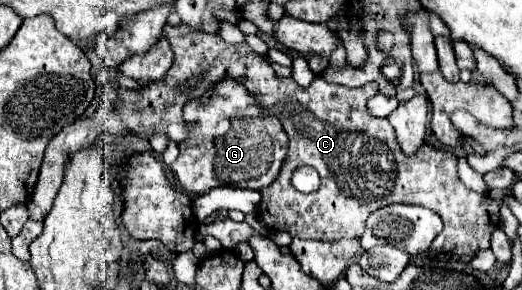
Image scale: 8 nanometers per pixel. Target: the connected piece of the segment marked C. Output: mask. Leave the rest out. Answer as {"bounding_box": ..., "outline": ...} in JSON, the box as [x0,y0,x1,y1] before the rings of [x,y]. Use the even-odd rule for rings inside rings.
{"bounding_box":[27,26,501,256],"outline":[[[165,26],[163,36],[167,38],[167,42],[173,48],[173,64],[167,70],[163,80],[147,84],[147,86],[137,88],[137,90],[121,88],[119,90],[119,98],[121,98],[119,104],[103,102],[91,118],[75,120],[73,124],[65,126],[61,130],[61,134],[57,134],[51,140],[51,144],[47,146],[47,154],[45,154],[41,172],[39,172],[39,180],[37,180],[35,190],[33,190],[33,194],[27,202],[31,220],[43,222],[45,216],[49,214],[49,210],[53,208],[53,200],[59,192],[61,182],[63,182],[63,166],[65,166],[67,158],[71,156],[71,152],[81,150],[83,146],[91,144],[97,136],[101,136],[105,132],[121,134],[125,130],[139,132],[145,138],[153,130],[159,130],[159,132],[165,132],[169,136],[169,140],[181,142],[183,138],[189,136],[189,128],[191,128],[183,120],[183,106],[187,104],[187,100],[199,100],[207,94],[207,90],[211,90],[221,80],[233,78],[247,88],[247,92],[257,100],[257,104],[267,114],[275,116],[283,124],[283,128],[289,136],[289,148],[287,148],[287,158],[283,162],[283,170],[277,176],[277,180],[271,186],[267,186],[267,190],[261,192],[263,198],[261,198],[261,206],[257,210],[259,218],[267,224],[267,228],[271,232],[285,230],[291,236],[311,238],[311,240],[321,240],[321,242],[339,242],[343,238],[357,238],[363,232],[363,222],[367,220],[367,216],[371,212],[375,212],[377,208],[383,208],[387,204],[401,202],[401,204],[427,206],[429,210],[433,210],[435,214],[439,214],[443,218],[443,230],[431,244],[433,254],[455,252],[459,256],[465,256],[465,254],[475,254],[481,248],[489,248],[489,238],[491,238],[493,230],[499,226],[501,200],[491,200],[489,194],[477,194],[477,192],[465,188],[461,184],[461,180],[457,178],[457,156],[455,154],[449,154],[445,150],[435,150],[433,146],[423,144],[413,156],[407,156],[399,148],[395,128],[389,124],[389,120],[387,118],[375,118],[367,112],[367,106],[365,106],[367,100],[373,98],[379,92],[379,86],[375,82],[365,84],[363,88],[347,88],[347,86],[331,84],[323,76],[315,76],[311,86],[301,88],[293,78],[277,76],[275,70],[271,68],[271,64],[265,60],[265,56],[249,50],[249,46],[245,42],[243,44],[227,44],[217,34],[187,30],[187,26]],[[305,164],[315,168],[321,176],[319,190],[315,190],[311,194],[295,192],[295,188],[291,186],[293,172],[299,166],[305,166]]]}

